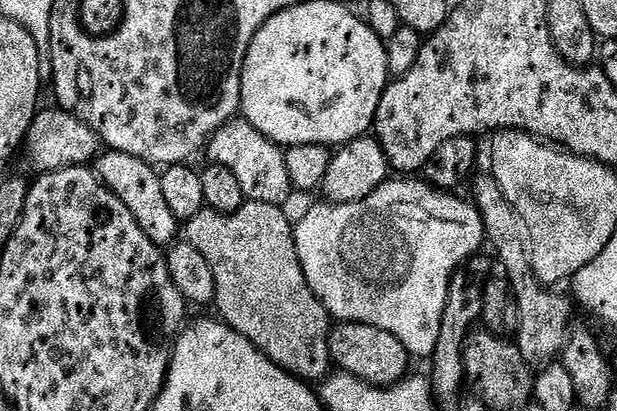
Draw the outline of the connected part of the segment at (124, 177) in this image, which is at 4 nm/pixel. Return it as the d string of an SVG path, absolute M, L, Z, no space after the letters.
M108 149L95 160L94 170L97 179L120 198L126 209L130 209L146 237L150 237L150 241L154 241L157 247L167 248L177 238L178 220L166 205L165 194L162 193L161 172L153 164L138 157L130 157L130 153Z

